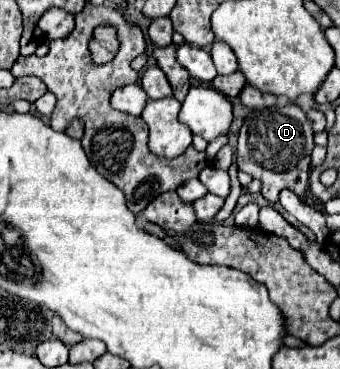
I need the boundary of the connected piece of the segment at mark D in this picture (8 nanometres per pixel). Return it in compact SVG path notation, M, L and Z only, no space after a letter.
M297 104L283 108L271 106L265 110L253 110L239 132L237 166L251 178L261 180L261 194L269 204L279 202L283 188L295 192L301 200L307 200L307 178L313 150L313 130L305 112Z

